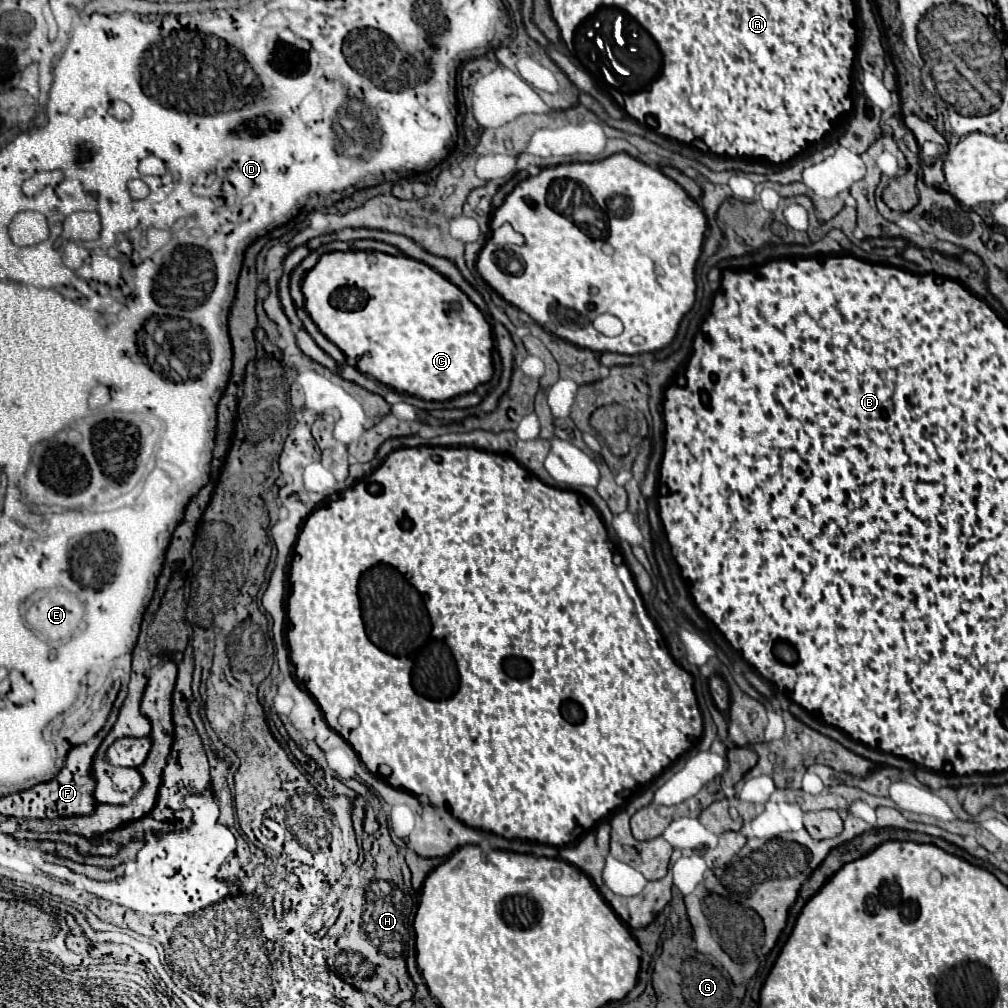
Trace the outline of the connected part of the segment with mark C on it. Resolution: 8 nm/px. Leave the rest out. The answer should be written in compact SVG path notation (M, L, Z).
M332 251L332 253L324 253L318 259L318 263L306 273L306 277L302 281L302 293L306 297L306 309L308 309L310 317L314 319L318 329L336 347L342 349L346 359L350 363L354 363L358 367L358 371L362 371L364 375L372 375L380 383L384 383L384 385L388 385L400 393L408 393L408 395L428 399L428 401L446 401L446 399L458 397L462 393L474 391L476 385L486 383L492 377L492 329L490 329L486 317L454 283L450 283L444 275L440 275L436 269L428 267L422 261L416 261L416 259L410 259L404 255L396 257L396 255L388 255L388 253L380 253L380 251Z

